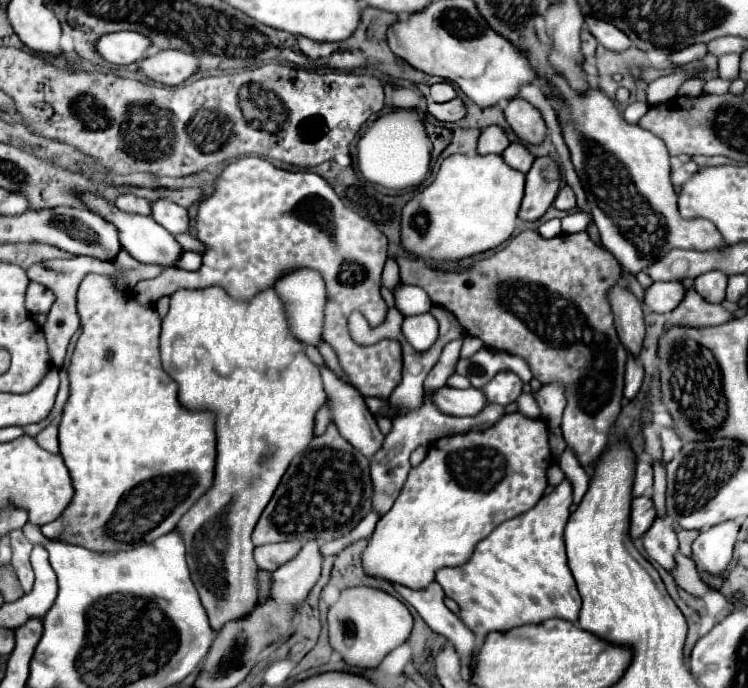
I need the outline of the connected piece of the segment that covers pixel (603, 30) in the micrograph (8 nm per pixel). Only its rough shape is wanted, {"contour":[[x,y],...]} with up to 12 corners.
{"contour":[[586,17],[590,33],[610,51],[626,51],[632,41],[614,25]]}

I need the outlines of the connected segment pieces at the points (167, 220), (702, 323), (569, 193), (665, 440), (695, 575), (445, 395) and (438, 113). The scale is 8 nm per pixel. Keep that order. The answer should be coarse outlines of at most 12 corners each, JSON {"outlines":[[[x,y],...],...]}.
{"outlines":[[[168,199],[152,203],[152,219],[172,235],[188,233],[188,211]],[[690,287],[664,329],[714,327],[732,319]],[[564,185],[554,207],[572,211],[576,207],[574,191]],[[662,429],[664,461],[682,449],[684,441],[672,429]],[[676,557],[676,583],[694,597],[718,593],[702,581],[692,557]],[[444,385],[430,401],[446,415],[474,415],[486,397],[476,387]],[[460,99],[428,103],[438,121],[460,121],[466,111]]]}

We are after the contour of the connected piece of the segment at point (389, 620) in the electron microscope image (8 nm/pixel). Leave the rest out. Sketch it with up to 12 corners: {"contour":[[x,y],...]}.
{"contour":[[348,587],[328,609],[330,645],[376,667],[412,631],[408,607]]}

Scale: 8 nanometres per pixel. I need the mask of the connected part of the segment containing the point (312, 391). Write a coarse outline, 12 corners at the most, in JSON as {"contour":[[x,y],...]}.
{"contour":[[274,289],[178,291],[160,357],[214,413],[178,521],[220,631],[256,605],[252,529],[326,403]]}

